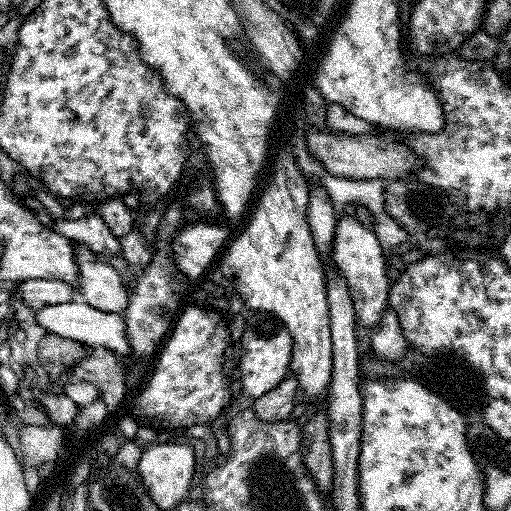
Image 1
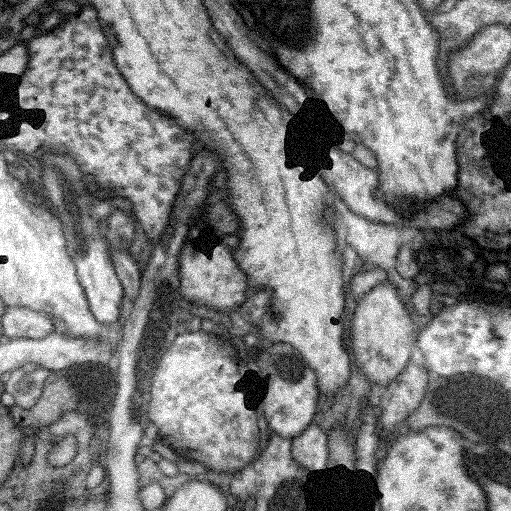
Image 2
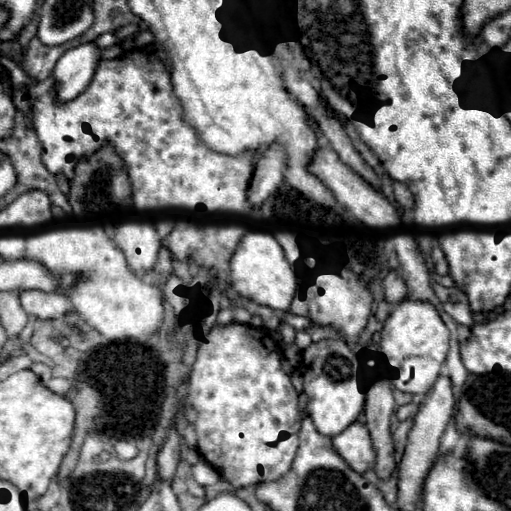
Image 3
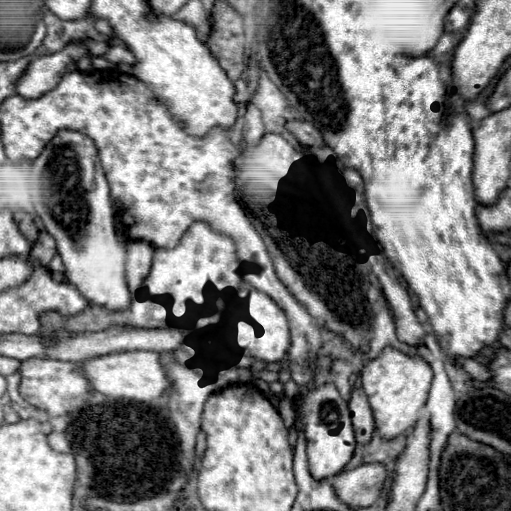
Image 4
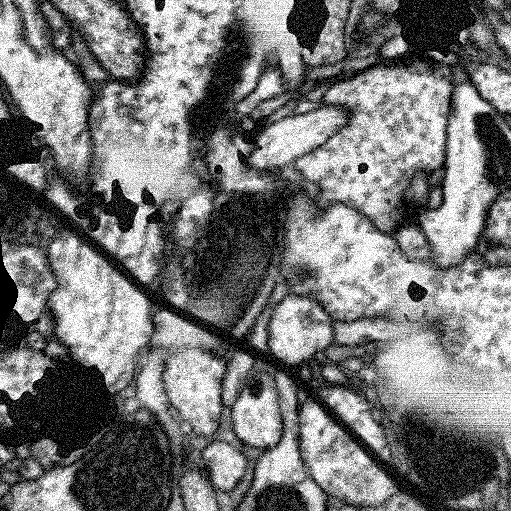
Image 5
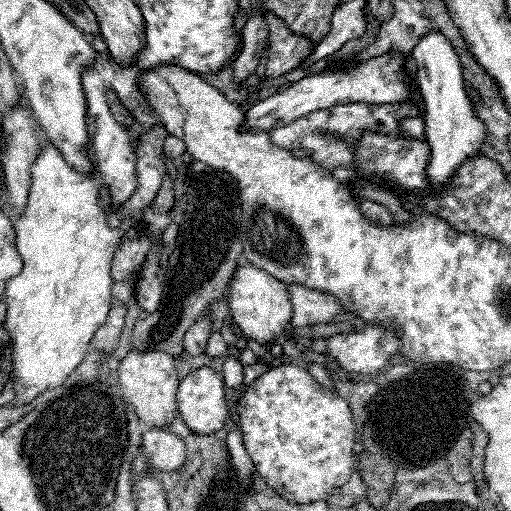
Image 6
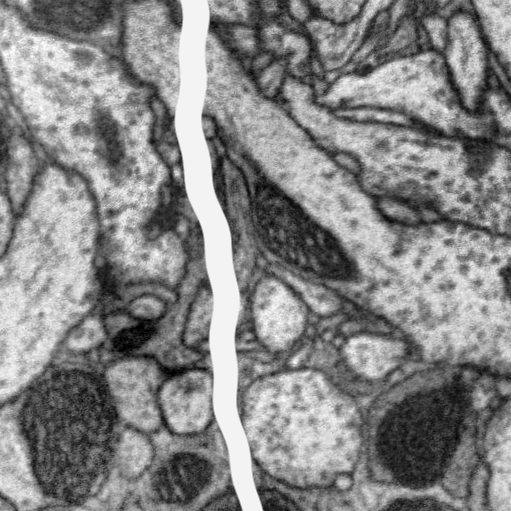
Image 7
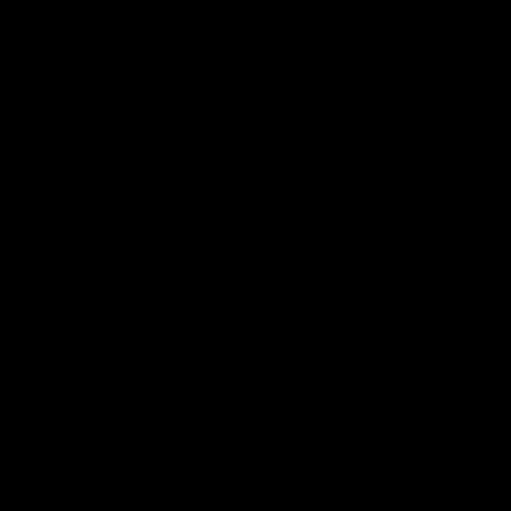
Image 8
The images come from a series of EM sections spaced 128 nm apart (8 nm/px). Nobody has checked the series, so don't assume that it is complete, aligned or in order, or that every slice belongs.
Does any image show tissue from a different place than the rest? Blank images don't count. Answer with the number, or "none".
none

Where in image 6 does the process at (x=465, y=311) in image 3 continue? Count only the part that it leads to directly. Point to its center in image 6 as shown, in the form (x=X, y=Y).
(x=7, y=398)

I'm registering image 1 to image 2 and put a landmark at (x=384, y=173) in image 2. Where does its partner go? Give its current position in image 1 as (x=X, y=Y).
(x=354, y=130)

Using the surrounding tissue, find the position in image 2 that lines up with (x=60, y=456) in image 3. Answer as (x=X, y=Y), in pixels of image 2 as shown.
(x=20, y=470)

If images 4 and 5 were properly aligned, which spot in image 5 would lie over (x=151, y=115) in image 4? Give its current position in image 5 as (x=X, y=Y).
(x=396, y=95)

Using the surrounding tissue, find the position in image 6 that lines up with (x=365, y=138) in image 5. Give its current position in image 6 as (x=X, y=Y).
(x=343, y=116)

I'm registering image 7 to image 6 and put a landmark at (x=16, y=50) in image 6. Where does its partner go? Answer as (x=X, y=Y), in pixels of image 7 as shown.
(x=5, y=51)

